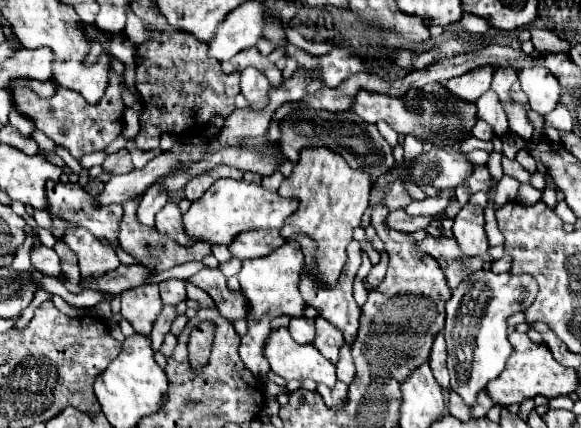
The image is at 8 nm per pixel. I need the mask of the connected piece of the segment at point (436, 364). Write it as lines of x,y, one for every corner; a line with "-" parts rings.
436,334
428,362
432,366
434,378
444,388
444,392
448,392
450,390
450,384
448,384
448,370
446,370
446,342
444,342
442,334

